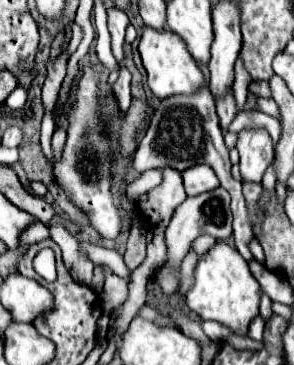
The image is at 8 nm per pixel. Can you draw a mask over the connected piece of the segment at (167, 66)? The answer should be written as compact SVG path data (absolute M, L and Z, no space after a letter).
M145 28L141 42L139 42L139 54L141 54L143 66L147 70L147 86L159 100L175 96L175 94L199 92L201 84L205 84L203 72L199 70L199 66L187 52L185 42L179 36L175 36L171 30L157 32L153 28Z

